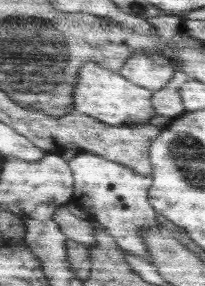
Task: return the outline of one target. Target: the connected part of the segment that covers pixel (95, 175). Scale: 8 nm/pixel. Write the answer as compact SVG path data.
M79 151L69 160L68 166L72 170L74 180L69 202L82 208L93 222L107 230L117 246L127 255L143 257L150 261L151 255L145 246L142 232L146 228L159 225L157 212L148 199L148 192L153 184L152 176L145 176L125 165L103 160L101 156L85 151Z

